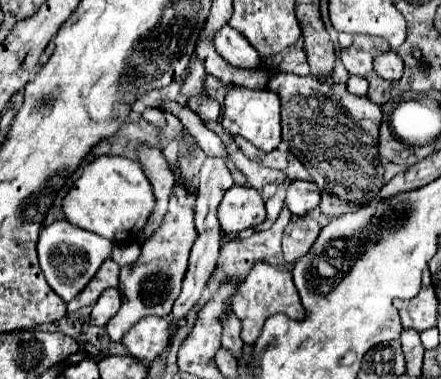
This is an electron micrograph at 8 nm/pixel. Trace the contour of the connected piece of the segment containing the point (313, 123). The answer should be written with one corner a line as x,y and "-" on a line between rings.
279,74
269,80
267,88
281,98
283,142
319,186
321,212
341,216
373,200
383,186
383,166
377,152
381,106
365,96
349,94
343,84
329,86
313,76

